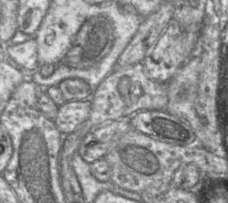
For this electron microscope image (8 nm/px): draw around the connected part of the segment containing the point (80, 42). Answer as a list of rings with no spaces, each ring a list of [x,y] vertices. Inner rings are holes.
[[[91,17],[82,24],[62,63],[73,68],[89,68],[109,53],[114,39],[114,26],[108,17]]]

